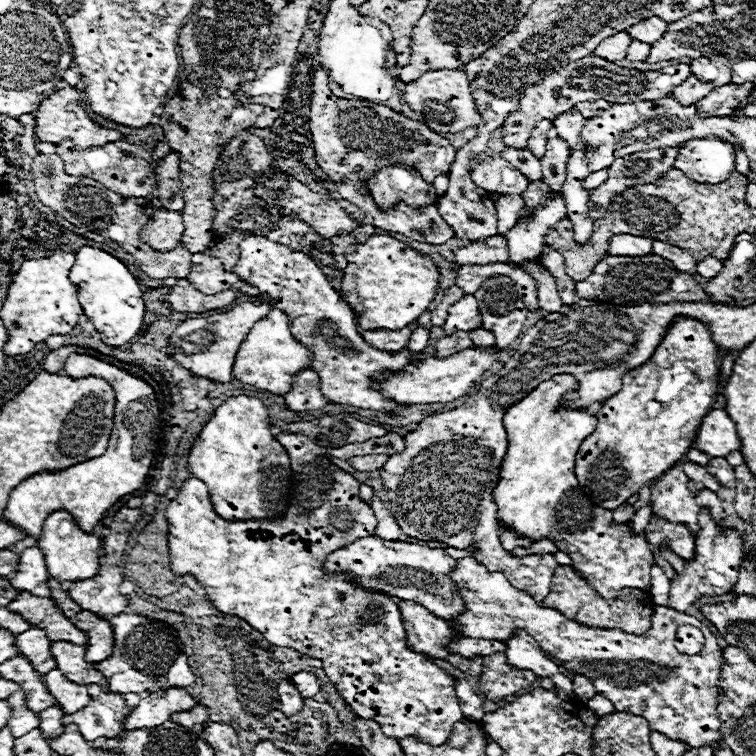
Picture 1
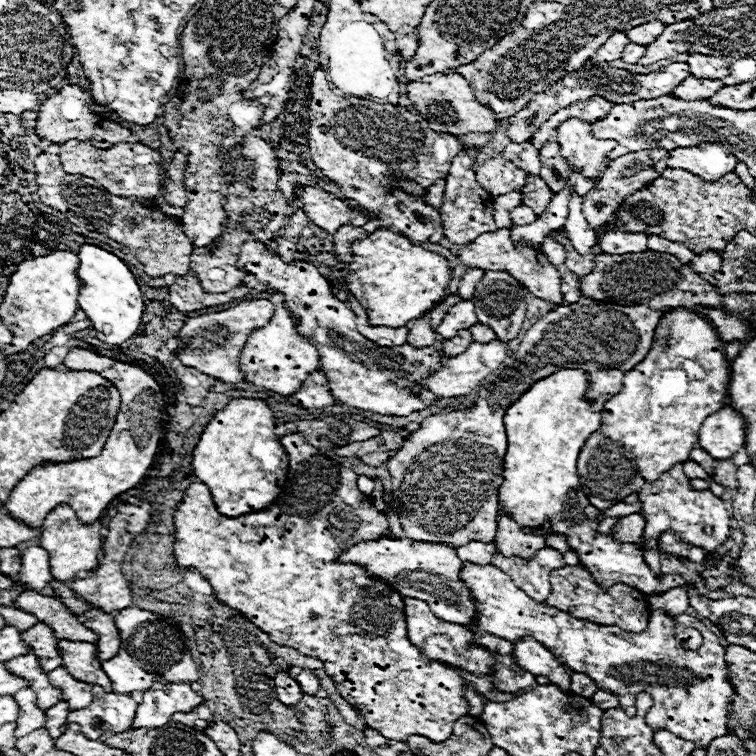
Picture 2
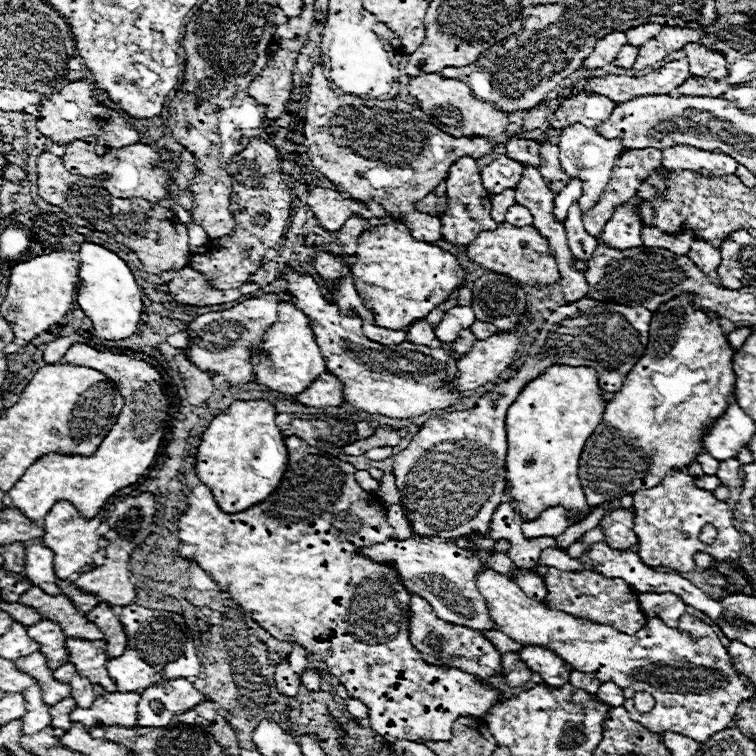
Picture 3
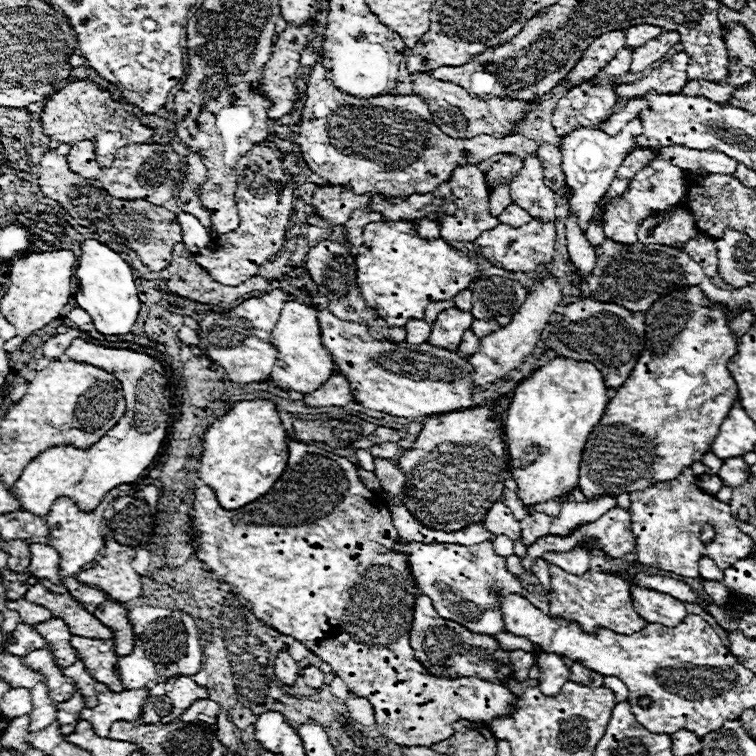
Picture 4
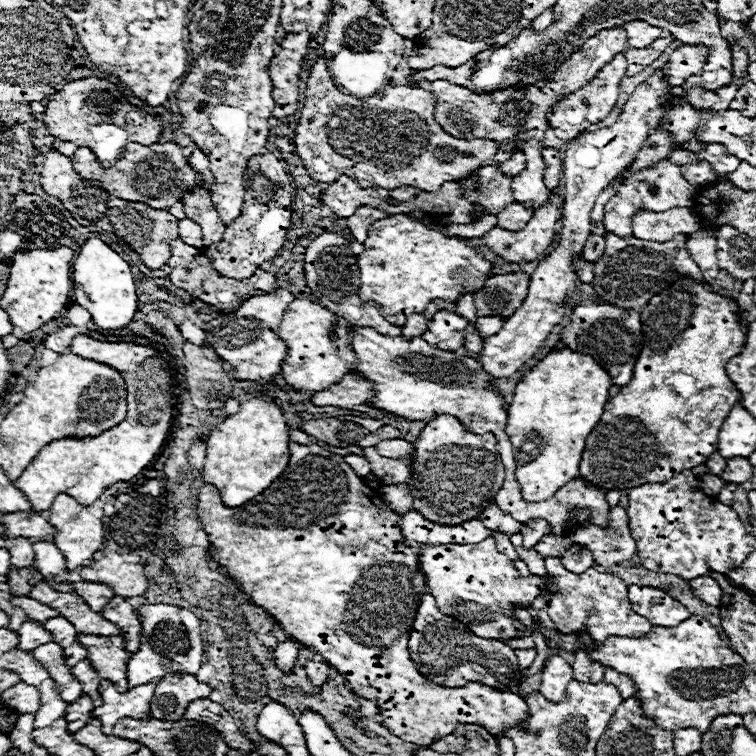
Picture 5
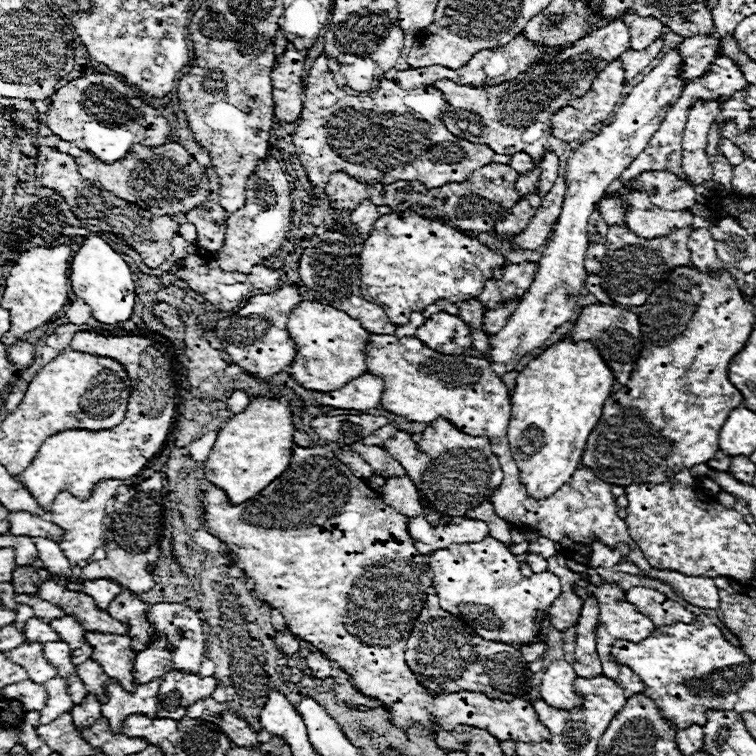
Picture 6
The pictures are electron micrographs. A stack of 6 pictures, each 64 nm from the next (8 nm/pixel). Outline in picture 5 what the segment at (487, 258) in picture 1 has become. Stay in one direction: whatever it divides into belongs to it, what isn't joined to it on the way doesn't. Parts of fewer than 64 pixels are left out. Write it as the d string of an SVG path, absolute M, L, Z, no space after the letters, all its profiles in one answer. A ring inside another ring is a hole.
M558 188L553 189L551 192L550 204L548 206L545 204L534 212L534 222L528 222L522 230L516 230L516 232L510 232L510 230L504 230L504 228L496 226L496 228L492 228L490 232L486 232L482 236L484 246L488 246L490 252L494 252L504 262L516 262L516 264L520 264L520 262L542 260L550 252L550 246L552 246L552 242L556 238L554 224L558 220L558 208L560 208Z

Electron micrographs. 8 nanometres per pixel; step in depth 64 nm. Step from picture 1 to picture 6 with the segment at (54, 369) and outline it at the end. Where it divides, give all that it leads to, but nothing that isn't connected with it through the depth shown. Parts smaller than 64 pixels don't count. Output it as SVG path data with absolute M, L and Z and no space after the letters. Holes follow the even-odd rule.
M76 324L58 326L58 328L54 330L54 334L50 334L50 336L46 338L46 344L48 344L50 348L56 348L58 352L62 352L62 350L66 350L66 348L70 346L72 336L74 336L76 332L80 332L82 328L84 328L84 326L76 326Z

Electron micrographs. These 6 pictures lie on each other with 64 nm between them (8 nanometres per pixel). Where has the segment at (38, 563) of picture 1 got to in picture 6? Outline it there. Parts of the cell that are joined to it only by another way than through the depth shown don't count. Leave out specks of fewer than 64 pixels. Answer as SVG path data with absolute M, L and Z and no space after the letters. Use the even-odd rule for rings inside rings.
M34 538L36 550L38 550L38 562L42 568L46 568L52 576L56 578L66 578L70 580L72 576L72 566L64 552L60 550L58 542L48 540L48 538Z

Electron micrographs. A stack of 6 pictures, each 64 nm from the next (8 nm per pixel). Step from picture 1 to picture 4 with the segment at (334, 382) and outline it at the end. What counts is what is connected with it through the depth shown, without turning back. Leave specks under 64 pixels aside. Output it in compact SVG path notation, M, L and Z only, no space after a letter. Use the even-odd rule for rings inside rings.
M318 308L318 322L324 324L324 348L330 354L332 362L338 366L340 374L346 376L354 398L364 408L384 412L400 418L422 418L430 414L456 412L464 408L472 408L472 378L468 372L472 370L464 356L458 352L450 352L444 348L434 348L430 344L408 344L408 342L380 342L368 334L368 328L358 322L348 322L336 318L328 308Z

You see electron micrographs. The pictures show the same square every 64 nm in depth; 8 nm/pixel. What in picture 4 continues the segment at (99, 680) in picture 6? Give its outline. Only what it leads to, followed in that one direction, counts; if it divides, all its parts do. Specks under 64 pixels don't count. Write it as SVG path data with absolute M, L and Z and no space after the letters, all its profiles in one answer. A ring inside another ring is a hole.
M76 662L76 664L72 664L72 666L62 668L62 674L74 680L76 692L82 694L86 708L94 708L94 706L96 706L96 690L94 690L96 680L92 680L92 676L84 670L84 666L82 666L80 662Z

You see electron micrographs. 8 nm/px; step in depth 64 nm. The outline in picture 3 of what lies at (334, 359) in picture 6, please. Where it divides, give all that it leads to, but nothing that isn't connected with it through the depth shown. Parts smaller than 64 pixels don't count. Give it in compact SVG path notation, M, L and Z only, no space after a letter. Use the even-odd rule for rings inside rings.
M290 302L278 304L278 318L264 332L260 346L262 352L252 354L250 358L254 370L254 382L268 386L270 390L276 390L280 394L294 396L304 388L308 388L308 382L312 382L316 376L326 372L326 362L324 356L320 354L312 330L308 328L308 318Z

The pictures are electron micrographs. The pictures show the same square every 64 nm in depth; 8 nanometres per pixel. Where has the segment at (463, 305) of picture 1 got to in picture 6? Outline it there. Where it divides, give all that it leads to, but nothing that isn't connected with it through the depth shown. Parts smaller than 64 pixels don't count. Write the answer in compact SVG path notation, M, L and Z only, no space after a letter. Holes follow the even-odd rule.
M438 312L428 318L414 336L440 354L466 354L470 350L468 324L448 312Z

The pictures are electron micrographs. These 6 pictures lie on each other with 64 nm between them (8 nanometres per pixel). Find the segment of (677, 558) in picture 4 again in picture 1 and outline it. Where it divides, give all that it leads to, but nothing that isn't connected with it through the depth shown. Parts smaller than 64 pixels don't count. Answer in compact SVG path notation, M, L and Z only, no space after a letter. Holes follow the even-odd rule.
M676 464L672 470L668 470L656 486L652 488L650 496L652 512L666 518L668 522L684 522L690 526L690 532L698 532L698 510L702 504L708 504L712 510L712 516L720 522L724 522L726 514L722 510L722 502L718 496L710 490L702 490L698 496L692 496L688 490L688 476L684 474L682 466ZM652 566L652 586L650 586L650 594L654 598L654 602L658 606L666 606L668 604L668 588L666 588L668 578L664 576L664 572L658 566Z

